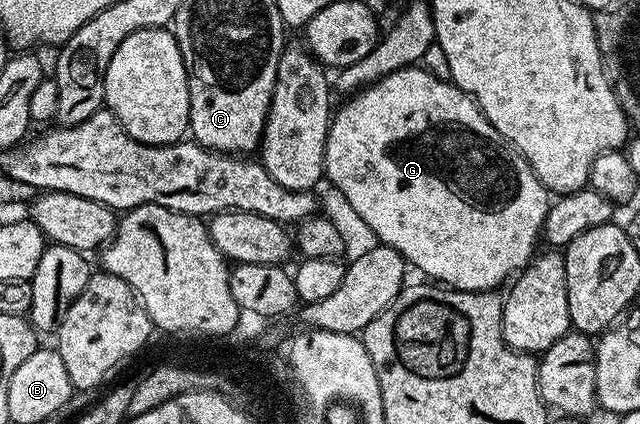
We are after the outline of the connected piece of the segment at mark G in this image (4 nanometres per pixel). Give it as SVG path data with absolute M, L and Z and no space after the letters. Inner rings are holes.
M414 65L411 67L404 67L398 71L393 71L390 75L384 75L382 79L378 79L376 83L368 84L360 88L360 90L358 90L356 93L350 94L348 98L346 98L350 99L347 100L346 103L338 109L338 111L336 108L336 110L332 112L329 121L329 136L327 136L325 139L324 178L326 180L330 179L330 181L333 182L335 186L337 186L337 195L340 196L340 198L347 198L347 200L351 203L352 208L355 209L356 213L359 213L359 216L363 217L363 220L367 221L367 224L370 225L371 229L375 231L378 240L380 240L384 246L393 247L395 250L397 250L397 252L400 253L405 259L406 264L413 266L414 263L414 265L417 266L423 274L425 274L422 276L428 277L430 280L436 281L438 284L444 285L450 289L456 289L459 291L492 291L494 289L500 288L499 285L504 281L505 278L508 280L510 277L516 276L518 272L520 272L521 268L528 265L530 259L533 258L535 254L535 248L533 248L533 246L536 245L537 239L539 243L539 236L542 234L545 225L545 218L549 212L551 195L550 192L545 190L545 187L539 181L537 174L530 169L527 160L511 146L508 139L501 138L501 134L495 129L495 125L491 125L491 121L487 121L487 117L481 112L479 105L476 103L476 101L474 101L472 95L468 95L468 93L466 93L463 89L459 89L448 78L442 77L442 79L436 79L436 77L433 76L431 72L424 71L423 68L424 66ZM441 119L473 119L473 131L481 139L441 139Z

